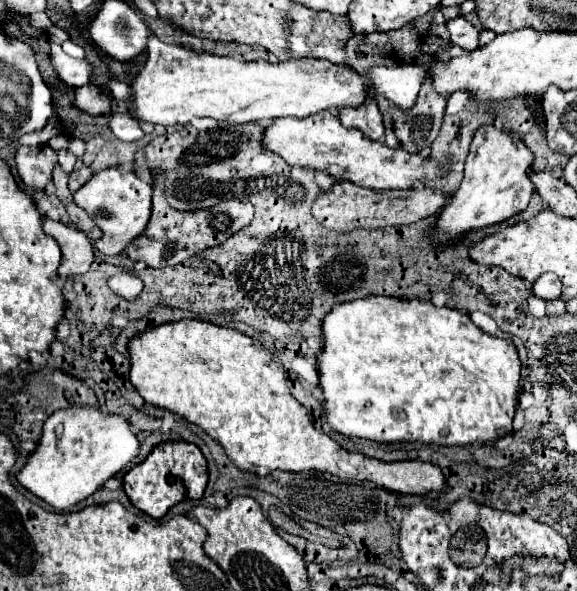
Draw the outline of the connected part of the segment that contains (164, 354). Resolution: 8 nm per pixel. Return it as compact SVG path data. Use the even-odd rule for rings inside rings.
M181 320L155 326L129 342L131 354L131 384L139 390L139 394L151 406L169 410L173 414L183 416L187 422L203 428L215 442L219 442L231 462L243 472L253 472L257 476L271 474L275 470L281 472L327 472L343 480L369 480L375 486L381 486L399 494L419 494L425 496L429 492L445 490L447 482L439 466L431 462L383 462L363 454L353 454L343 450L335 440L327 434L315 430L311 424L307 410L299 404L285 380L283 366L271 366L275 356L267 352L261 342L223 326L215 326L203 320Z

